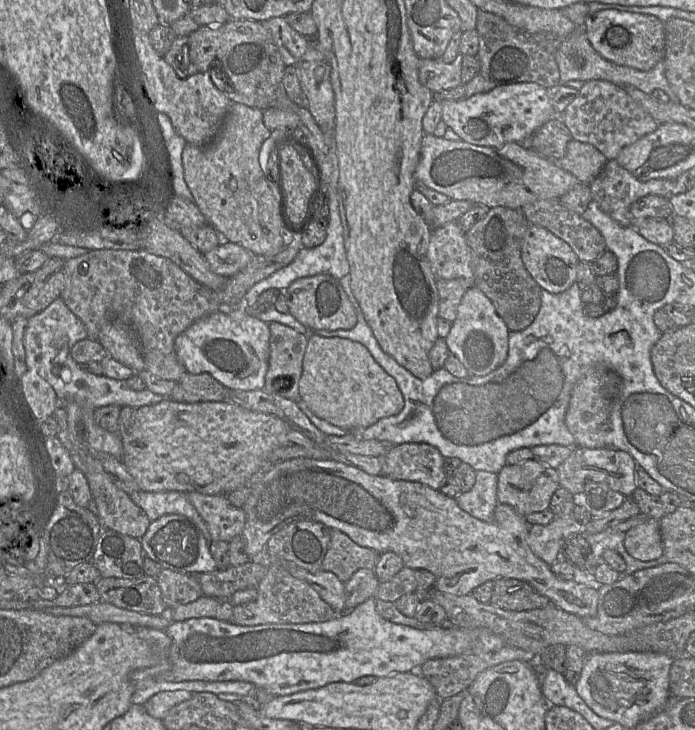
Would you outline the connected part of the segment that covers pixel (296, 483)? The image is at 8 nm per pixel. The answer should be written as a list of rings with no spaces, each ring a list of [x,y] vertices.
[[[298,457],[275,463],[268,471],[266,471],[262,478],[257,483],[252,485],[250,494],[242,508],[246,513],[246,523],[242,533],[246,540],[246,552],[250,560],[255,563],[268,561],[266,548],[267,542],[272,535],[294,521],[313,520],[326,525],[331,530],[340,530],[359,546],[373,549],[380,554],[384,552],[393,552],[399,555],[403,560],[404,566],[408,568],[412,568],[414,570],[427,570],[431,572],[436,578],[437,591],[443,593],[455,596],[464,596],[471,594],[475,588],[489,580],[495,581],[499,578],[512,578],[529,583],[539,594],[547,597],[550,600],[550,603],[567,613],[574,614],[580,618],[592,617],[597,613],[598,589],[578,583],[574,579],[562,580],[558,578],[551,571],[550,566],[538,558],[528,546],[527,535],[529,531],[529,525],[526,522],[525,517],[519,515],[511,506],[507,504],[497,503],[494,510],[494,519],[491,522],[483,522],[462,510],[455,501],[455,498],[448,497],[442,494],[439,490],[434,490],[422,483],[394,480],[383,475],[370,475],[357,467],[336,461],[334,459],[313,459],[307,457]]]

